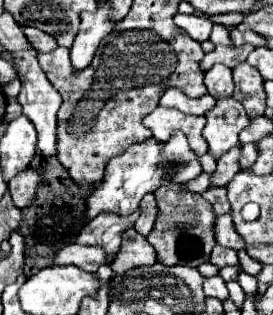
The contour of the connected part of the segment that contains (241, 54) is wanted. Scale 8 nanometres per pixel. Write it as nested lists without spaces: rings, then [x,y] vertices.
[[[245,44],[245,46],[217,46],[213,52],[205,54],[205,58],[201,60],[201,68],[207,72],[209,68],[213,68],[213,64],[221,62],[229,68],[235,68],[239,62],[247,60],[247,56],[255,50],[255,46]]]

